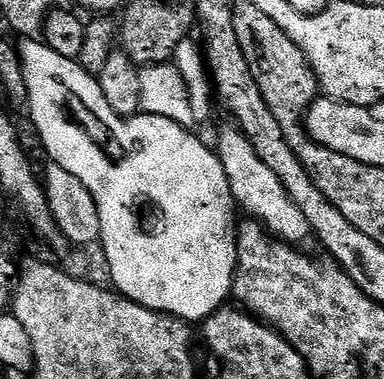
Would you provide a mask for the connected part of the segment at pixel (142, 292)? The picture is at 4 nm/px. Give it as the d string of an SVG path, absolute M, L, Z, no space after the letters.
M21 38L17 46L17 55L23 64L23 80L27 84L27 111L33 117L33 126L45 145L49 162L59 164L59 168L67 168L71 176L83 183L83 188L91 196L97 209L97 219L101 229L99 250L105 253L105 262L109 265L109 278L114 282L116 293L123 298L130 298L141 306L158 310L161 314L172 314L174 318L183 318L190 324L204 323L216 310L221 309L230 301L233 292L233 273L237 267L237 227L239 225L238 211L235 209L233 193L227 184L227 172L223 172L223 164L212 149L200 143L192 129L185 129L179 123L167 120L163 116L142 114L140 112L131 118L120 118L107 104L107 96L103 96L100 81L94 75L88 74L75 58L59 56L55 48L51 48L41 38Z

